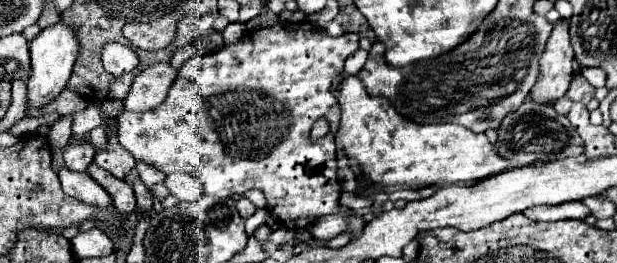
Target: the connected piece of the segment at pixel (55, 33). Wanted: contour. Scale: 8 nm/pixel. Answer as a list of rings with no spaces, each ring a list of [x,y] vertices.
[[[58,20],[54,26],[44,28],[32,42],[30,42],[30,58],[32,58],[32,72],[28,78],[28,104],[30,106],[44,106],[54,100],[64,88],[72,74],[72,66],[80,52],[80,40],[76,28],[68,28],[64,20]]]

